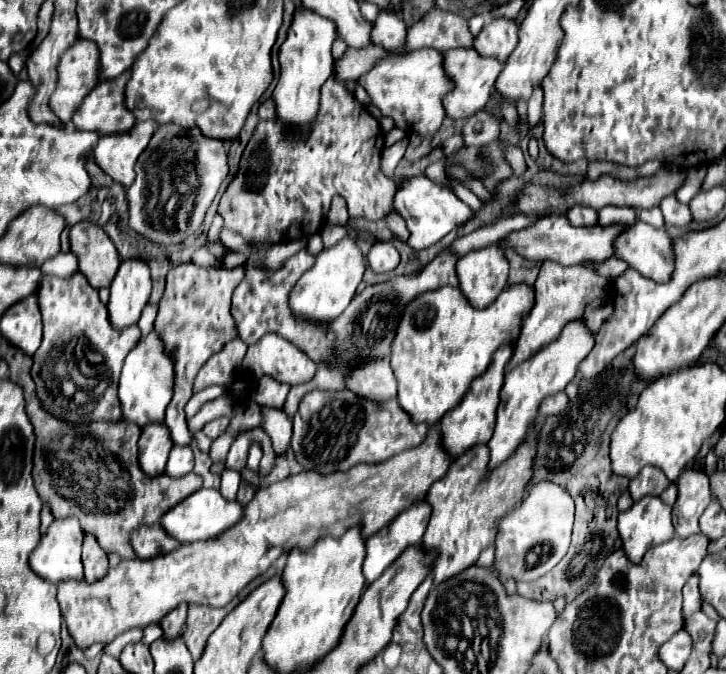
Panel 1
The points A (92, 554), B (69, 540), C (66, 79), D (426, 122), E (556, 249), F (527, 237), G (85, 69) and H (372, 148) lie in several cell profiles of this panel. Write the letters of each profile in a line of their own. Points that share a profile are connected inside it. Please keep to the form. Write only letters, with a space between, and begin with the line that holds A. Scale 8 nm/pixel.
A
B
C G
D
E F
H

